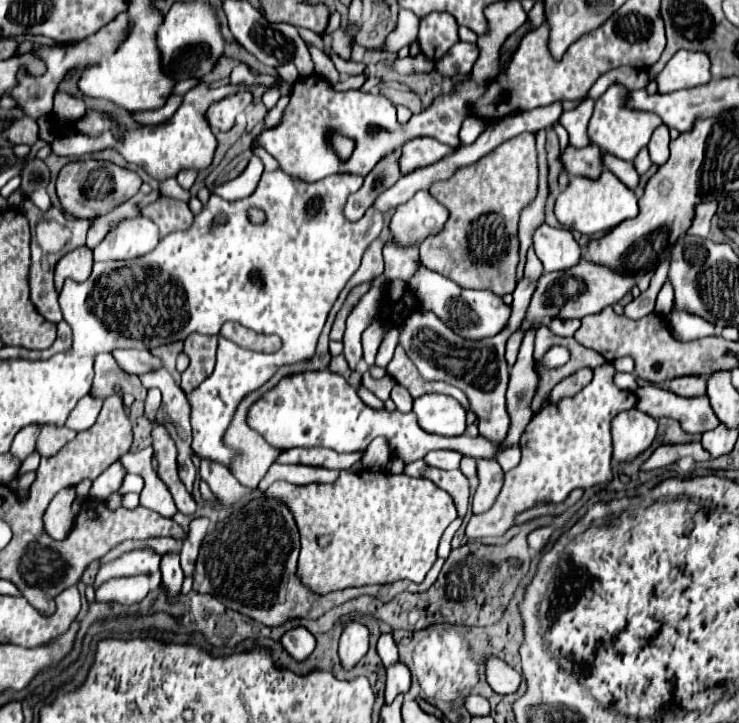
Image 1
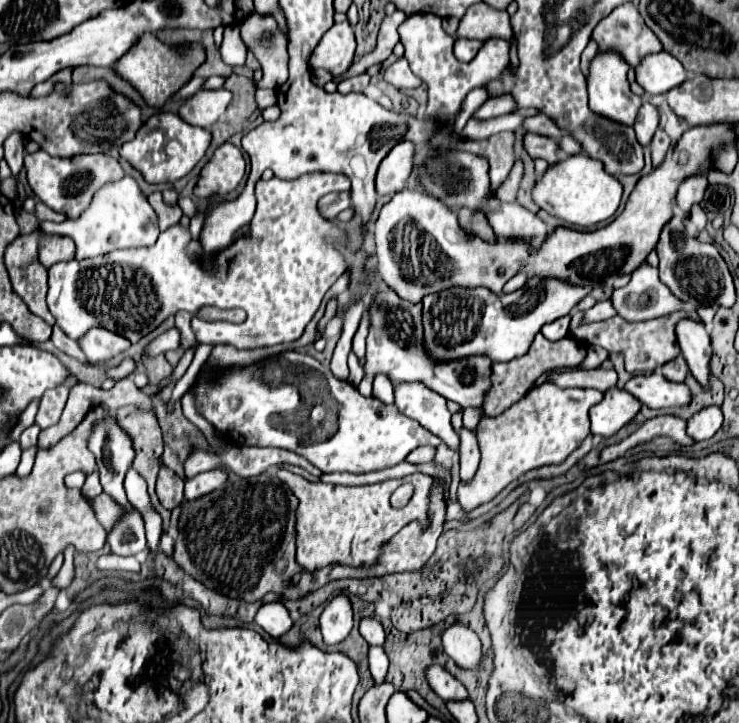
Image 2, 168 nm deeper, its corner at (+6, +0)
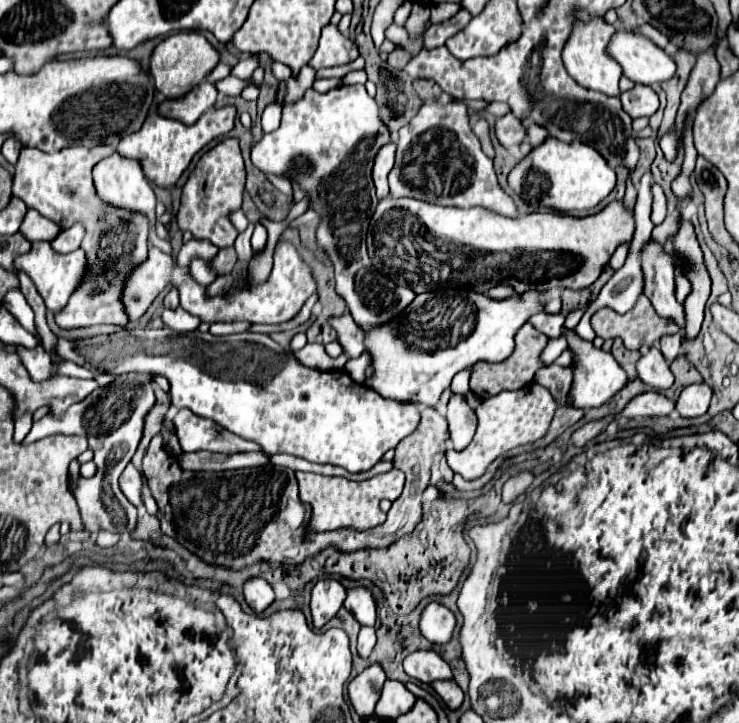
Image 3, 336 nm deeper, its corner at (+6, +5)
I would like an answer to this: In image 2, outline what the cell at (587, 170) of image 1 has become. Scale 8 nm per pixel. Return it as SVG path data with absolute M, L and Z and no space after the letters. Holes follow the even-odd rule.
M528 133L526 139L524 139L524 145L526 145L526 151L530 153L532 159L544 159L548 161L550 165L556 165L560 159L558 159L558 141L550 139L550 137L544 137L544 135L536 135L536 133Z

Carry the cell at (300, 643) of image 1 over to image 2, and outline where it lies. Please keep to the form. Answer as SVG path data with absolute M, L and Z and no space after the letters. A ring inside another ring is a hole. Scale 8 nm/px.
M278 601L278 603L268 603L260 607L256 615L256 623L274 639L280 639L284 633L288 633L294 625L294 621L288 615L288 609Z

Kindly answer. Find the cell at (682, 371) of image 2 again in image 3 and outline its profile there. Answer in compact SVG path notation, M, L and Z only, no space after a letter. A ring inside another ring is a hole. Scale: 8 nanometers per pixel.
M680 332L674 336L662 336L660 338L660 350L664 354L664 358L670 362L680 354L680 344L682 344L682 336Z

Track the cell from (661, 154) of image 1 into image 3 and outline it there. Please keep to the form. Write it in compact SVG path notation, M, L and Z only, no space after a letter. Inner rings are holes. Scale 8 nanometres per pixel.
M636 84L632 90L620 94L622 108L632 116L652 116L658 110L658 96L650 86Z

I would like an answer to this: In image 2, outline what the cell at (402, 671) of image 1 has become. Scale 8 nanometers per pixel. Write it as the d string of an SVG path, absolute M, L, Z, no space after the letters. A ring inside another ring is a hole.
M370 647L368 661L370 661L370 673L372 673L372 677L374 677L374 683L376 683L376 685L382 685L382 683L386 681L388 667L390 667L388 655L384 653L382 647Z

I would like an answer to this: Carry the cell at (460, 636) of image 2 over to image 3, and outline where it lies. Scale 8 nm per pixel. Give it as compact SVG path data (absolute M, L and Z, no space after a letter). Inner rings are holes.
M430 602L428 606L424 606L420 614L418 628L420 628L420 634L432 644L444 644L452 636L454 622L456 622L454 614L446 606L438 602Z

